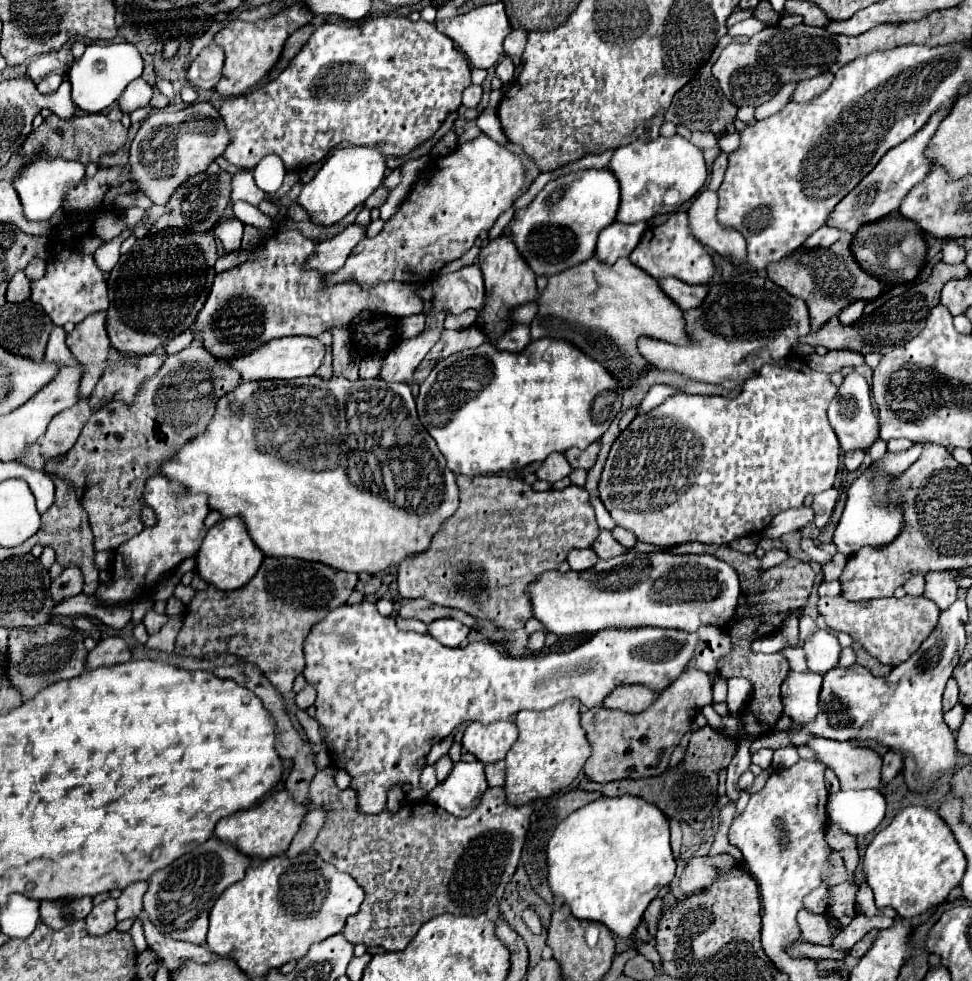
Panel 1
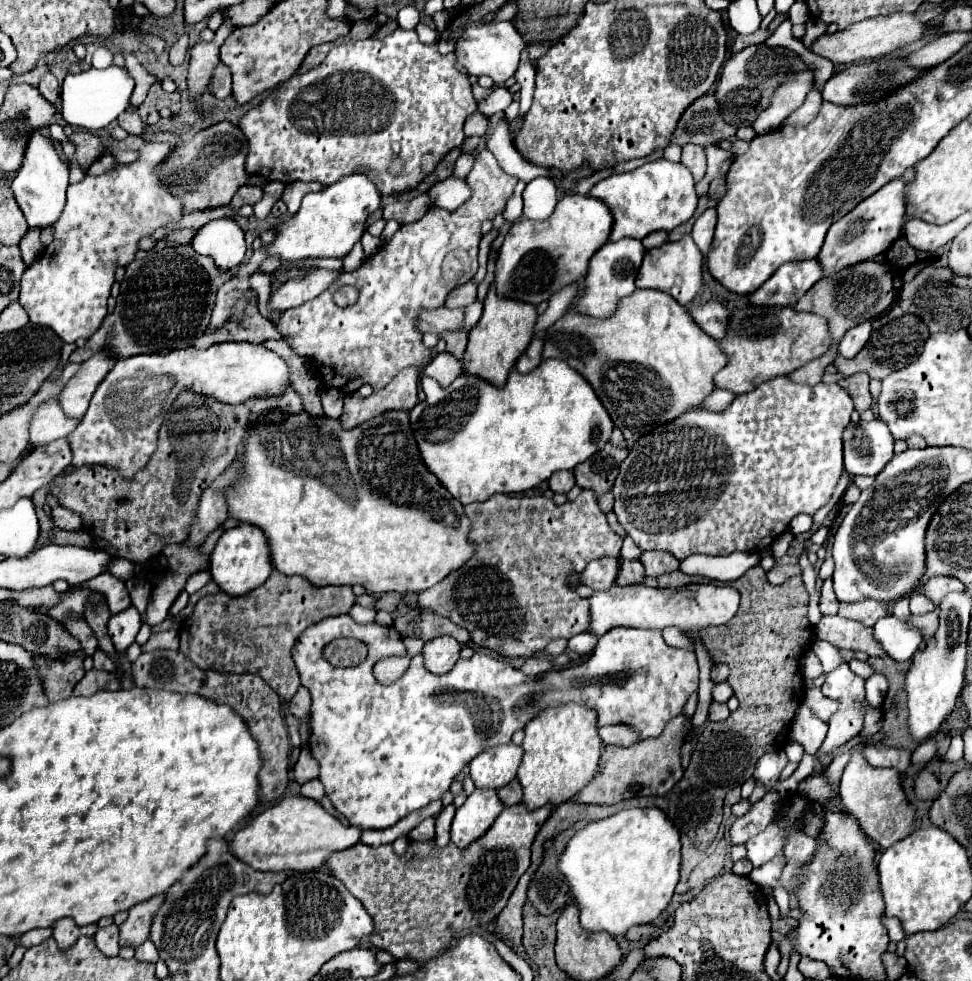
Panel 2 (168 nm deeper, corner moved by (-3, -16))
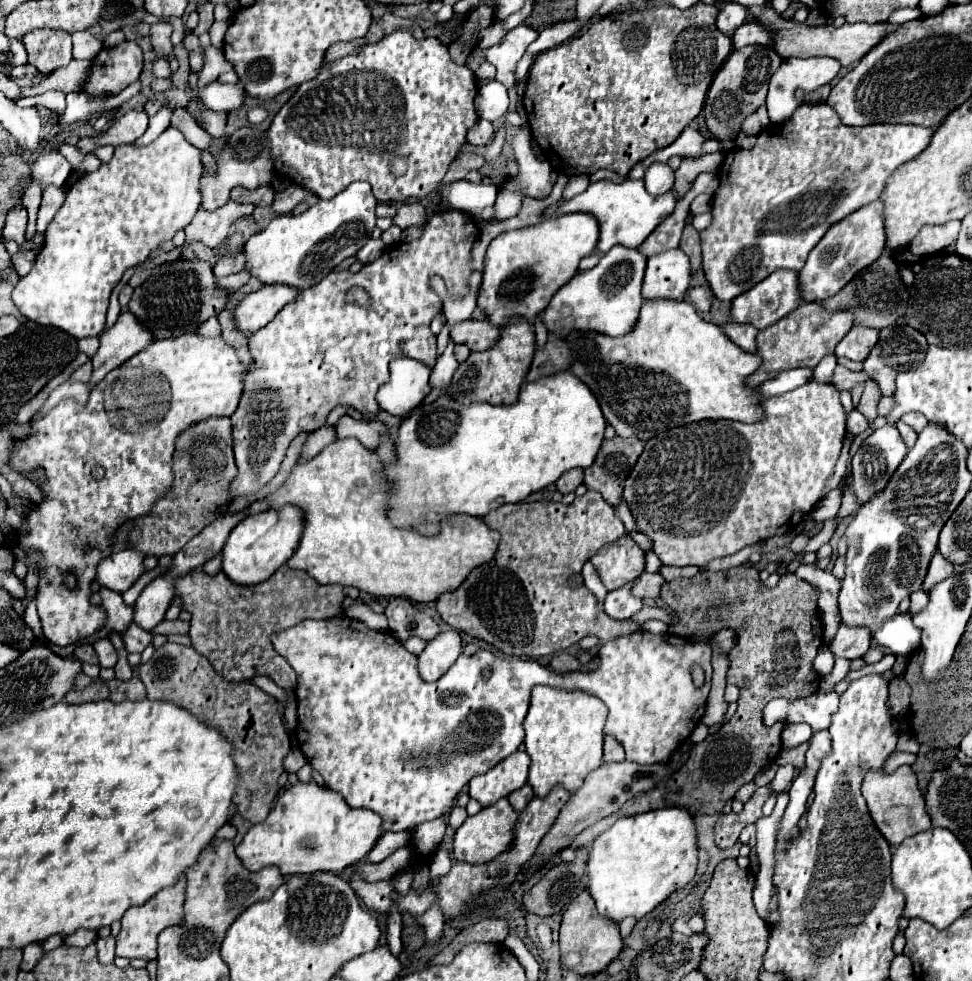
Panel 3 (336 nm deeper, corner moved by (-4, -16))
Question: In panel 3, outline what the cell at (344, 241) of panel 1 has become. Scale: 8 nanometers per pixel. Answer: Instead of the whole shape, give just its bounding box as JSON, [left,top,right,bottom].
[232,284,298,336]

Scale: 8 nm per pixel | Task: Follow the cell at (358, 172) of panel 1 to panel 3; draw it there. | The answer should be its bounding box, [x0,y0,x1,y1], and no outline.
[246,182,376,292]

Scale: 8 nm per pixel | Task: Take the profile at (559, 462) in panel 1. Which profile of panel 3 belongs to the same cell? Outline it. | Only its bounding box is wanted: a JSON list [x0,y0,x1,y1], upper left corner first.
[556,468,584,494]

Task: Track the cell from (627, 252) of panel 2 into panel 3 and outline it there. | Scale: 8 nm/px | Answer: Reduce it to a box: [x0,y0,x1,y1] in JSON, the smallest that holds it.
[542,246,646,338]

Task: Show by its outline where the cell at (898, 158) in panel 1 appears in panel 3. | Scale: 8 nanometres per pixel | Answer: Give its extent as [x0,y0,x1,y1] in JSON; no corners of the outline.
[798,200,886,302]

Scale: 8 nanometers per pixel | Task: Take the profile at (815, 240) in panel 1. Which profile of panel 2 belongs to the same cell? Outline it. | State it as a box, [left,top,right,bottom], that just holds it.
[749,260,823,306]

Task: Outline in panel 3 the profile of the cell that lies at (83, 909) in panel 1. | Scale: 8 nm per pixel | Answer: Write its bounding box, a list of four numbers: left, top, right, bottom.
[64,930,96,948]

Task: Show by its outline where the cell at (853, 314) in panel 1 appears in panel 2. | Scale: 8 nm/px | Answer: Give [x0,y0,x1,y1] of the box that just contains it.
[839,322,871,358]

